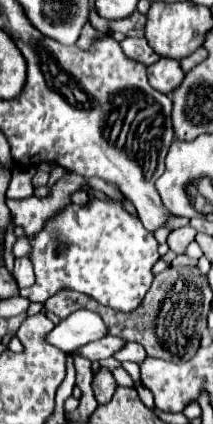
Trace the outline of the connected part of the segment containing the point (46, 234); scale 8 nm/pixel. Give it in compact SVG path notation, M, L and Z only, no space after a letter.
M91 196L89 202L83 206L77 204L65 206L65 210L57 212L53 220L49 220L41 228L41 232L29 236L29 244L31 244L29 260L33 262L37 282L31 288L21 288L19 296L27 298L29 302L43 304L47 298L67 288L67 290L77 290L81 294L87 294L99 304L121 312L135 310L153 282L151 268L159 260L159 254L157 254L157 240L153 238L153 234L147 232L139 222L139 218L129 214L123 204L125 204L125 196L121 198L109 196L107 200Z

